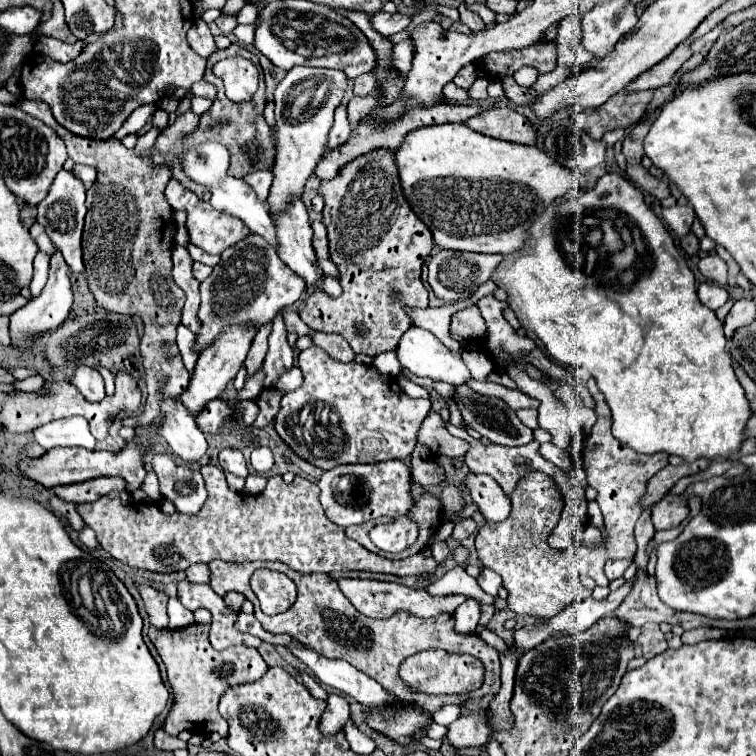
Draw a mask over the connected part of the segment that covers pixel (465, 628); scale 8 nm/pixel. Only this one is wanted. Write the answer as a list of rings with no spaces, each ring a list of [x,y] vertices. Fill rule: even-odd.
[[[474,598],[462,602],[454,612],[454,632],[458,632],[458,634],[474,634],[474,630],[478,626],[478,618],[480,618],[478,602]]]

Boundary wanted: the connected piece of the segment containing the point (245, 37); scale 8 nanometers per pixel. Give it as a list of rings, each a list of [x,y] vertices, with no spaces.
[[[238,24],[236,28],[234,28],[234,32],[232,32],[240,42],[244,42],[244,44],[252,44],[252,38],[254,38],[254,24]]]

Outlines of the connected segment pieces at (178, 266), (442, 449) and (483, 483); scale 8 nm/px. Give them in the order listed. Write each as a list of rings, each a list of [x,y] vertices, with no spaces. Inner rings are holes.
[[[174,244],[174,248],[172,248],[172,278],[186,294],[186,304],[182,308],[182,322],[192,332],[196,332],[200,328],[198,318],[196,318],[196,310],[200,306],[200,294],[198,294],[200,282],[194,280],[194,276],[192,276],[192,258],[190,258],[188,250],[178,244]]]
[[[430,412],[428,418],[422,422],[422,426],[416,434],[416,442],[422,444],[424,448],[428,448],[430,458],[438,458],[438,456],[458,458],[468,452],[468,442],[454,438],[444,428],[444,420],[440,418],[438,412]]]
[[[470,472],[462,484],[468,488],[472,500],[478,504],[480,514],[488,522],[500,522],[508,518],[510,498],[502,494],[502,488],[494,482],[494,478]]]

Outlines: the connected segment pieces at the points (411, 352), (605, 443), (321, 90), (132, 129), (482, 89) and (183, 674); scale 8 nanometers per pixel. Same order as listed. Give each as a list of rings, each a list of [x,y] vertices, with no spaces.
[[[422,328],[408,330],[400,338],[396,354],[402,366],[420,378],[442,380],[449,384],[464,384],[471,378],[462,356],[454,354],[432,332]]]
[[[590,378],[586,384],[594,402],[596,404],[596,414],[598,420],[592,428],[590,442],[594,446],[594,456],[590,460],[590,468],[586,472],[588,484],[598,492],[596,502],[600,504],[602,516],[604,516],[604,528],[606,528],[606,538],[604,546],[594,550],[580,546],[578,548],[578,570],[590,578],[596,580],[598,586],[608,586],[608,578],[604,576],[604,562],[606,560],[632,560],[636,552],[636,542],[634,542],[634,524],[638,516],[642,514],[640,506],[640,496],[646,490],[646,482],[668,464],[668,454],[666,452],[656,452],[656,454],[638,454],[636,450],[630,450],[628,446],[620,444],[612,436],[612,414],[600,392],[594,378]]]
[[[294,66],[286,78],[278,84],[274,92],[276,104],[276,166],[274,182],[268,194],[268,204],[272,212],[280,212],[288,206],[290,196],[302,196],[302,188],[316,168],[318,158],[324,154],[324,142],[328,130],[332,128],[334,110],[340,106],[344,92],[348,88],[348,76],[342,70],[328,68],[306,68]]]
[[[152,104],[152,106],[138,106],[130,116],[128,116],[128,120],[122,124],[122,128],[114,134],[116,138],[124,138],[124,136],[128,136],[128,134],[136,134],[150,118],[152,118],[152,114],[156,112],[156,104]]]
[[[477,78],[468,90],[470,97],[476,100],[486,99],[489,96],[487,92],[488,85],[489,80],[487,78]]]
[[[190,624],[180,630],[156,630],[150,626],[150,640],[156,646],[168,674],[168,682],[174,694],[170,712],[162,724],[162,730],[170,736],[178,736],[182,730],[206,736],[218,732],[228,738],[228,722],[218,712],[218,702],[222,694],[238,684],[256,682],[268,670],[264,658],[256,648],[232,646],[230,650],[214,650],[208,642],[208,624]]]

